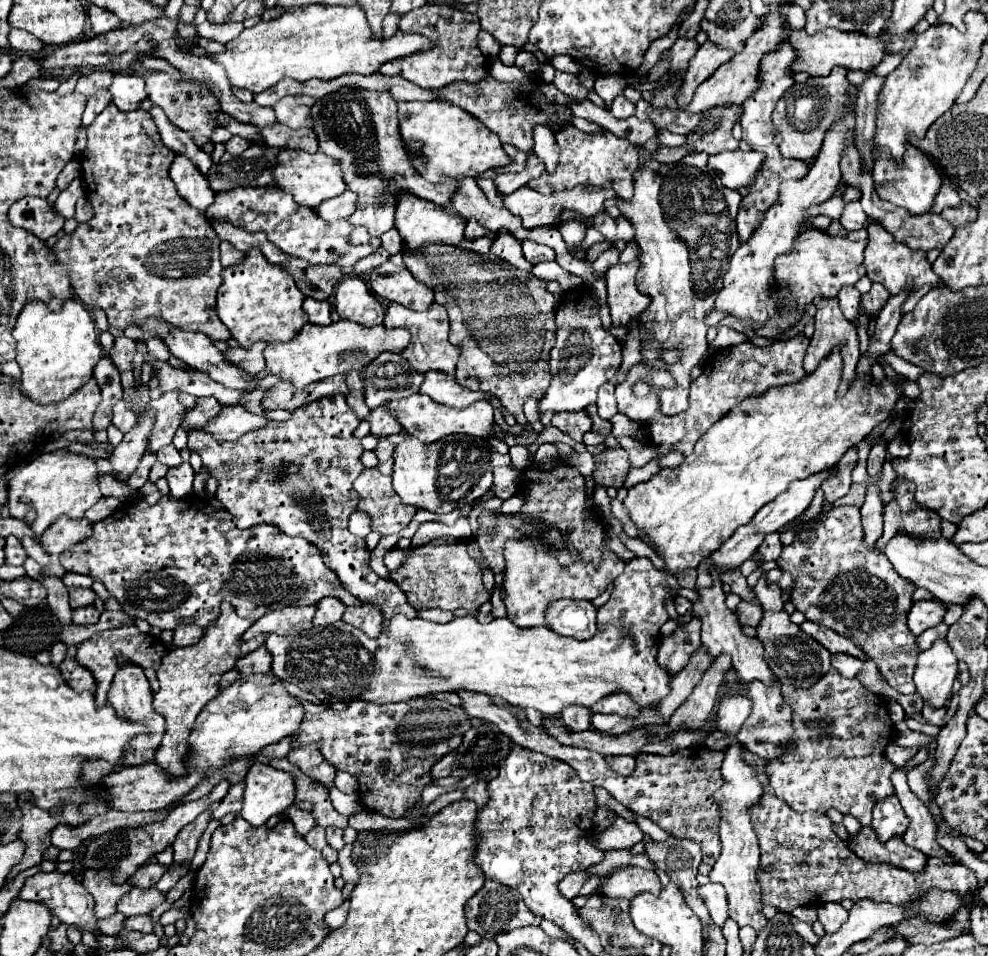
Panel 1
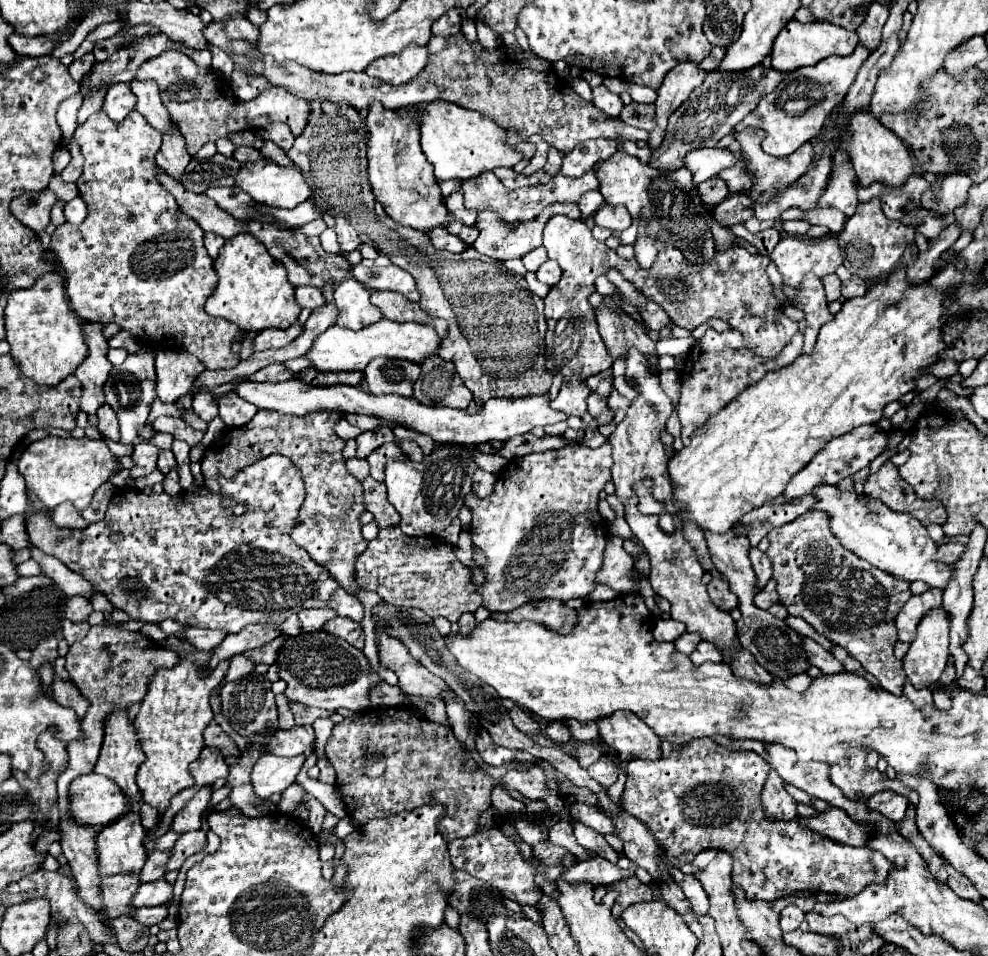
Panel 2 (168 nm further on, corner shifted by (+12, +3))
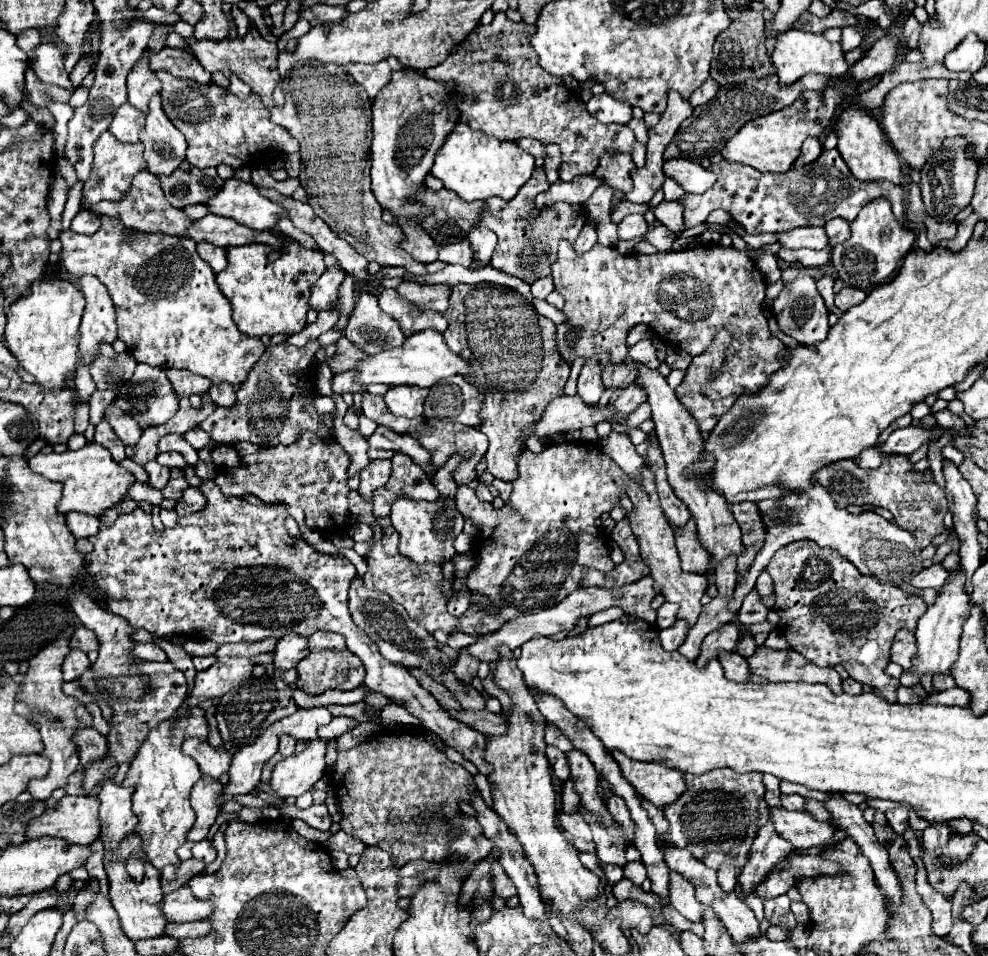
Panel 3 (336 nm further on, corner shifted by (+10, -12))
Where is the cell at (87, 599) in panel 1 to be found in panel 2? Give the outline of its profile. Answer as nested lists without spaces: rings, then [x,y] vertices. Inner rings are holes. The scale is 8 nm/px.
[[[73,595],[73,597],[67,597],[67,603],[65,603],[65,617],[71,619],[71,621],[87,621],[89,613],[91,613],[91,603],[87,601],[87,597],[83,595]]]

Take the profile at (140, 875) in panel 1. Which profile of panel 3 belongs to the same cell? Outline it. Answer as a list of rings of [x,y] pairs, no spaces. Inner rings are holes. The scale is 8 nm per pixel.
[[[185,860],[179,868],[175,866],[167,866],[161,872],[161,888],[165,894],[179,890],[181,886],[185,886],[193,876],[205,872],[205,864],[201,860]]]

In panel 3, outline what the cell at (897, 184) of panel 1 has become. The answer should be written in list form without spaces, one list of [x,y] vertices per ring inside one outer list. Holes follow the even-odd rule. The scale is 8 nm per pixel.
[[[853,104],[849,108],[845,108],[837,122],[835,122],[835,134],[837,134],[837,150],[841,152],[843,160],[847,162],[851,174],[857,180],[863,182],[871,182],[871,180],[889,180],[893,184],[901,184],[901,162],[899,156],[895,152],[895,148],[891,146],[891,142],[887,140],[885,132],[881,130],[879,122],[859,104]]]

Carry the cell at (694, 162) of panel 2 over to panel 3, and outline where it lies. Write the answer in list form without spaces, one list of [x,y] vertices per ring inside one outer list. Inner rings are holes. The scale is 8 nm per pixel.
[[[671,158],[663,164],[663,174],[673,178],[687,194],[703,194],[711,184],[715,184],[715,176],[697,162],[685,158]]]

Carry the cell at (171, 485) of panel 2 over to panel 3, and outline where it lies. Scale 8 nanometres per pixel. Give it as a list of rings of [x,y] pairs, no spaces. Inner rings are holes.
[[[187,488],[187,492],[183,492],[183,498],[177,504],[177,514],[179,516],[187,516],[187,514],[195,514],[199,510],[203,510],[207,504],[205,496],[199,492],[199,488]]]

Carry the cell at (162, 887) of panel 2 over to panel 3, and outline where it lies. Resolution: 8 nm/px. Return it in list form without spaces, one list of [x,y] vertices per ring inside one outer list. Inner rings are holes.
[[[179,888],[171,892],[163,900],[163,914],[171,922],[193,922],[203,920],[213,912],[211,900],[199,900],[191,892],[191,888]]]

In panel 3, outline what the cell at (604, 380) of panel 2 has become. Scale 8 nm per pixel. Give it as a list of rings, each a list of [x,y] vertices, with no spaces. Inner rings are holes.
[[[629,360],[619,362],[617,366],[611,364],[611,366],[607,366],[607,368],[603,370],[603,382],[605,382],[607,388],[613,386],[613,388],[621,390],[621,388],[629,386],[635,378],[637,378],[637,368],[631,366]]]

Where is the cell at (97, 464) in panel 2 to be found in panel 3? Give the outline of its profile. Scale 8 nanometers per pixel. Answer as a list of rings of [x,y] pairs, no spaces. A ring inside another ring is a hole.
[[[89,442],[81,450],[67,450],[67,452],[51,452],[51,454],[35,454],[29,460],[29,466],[33,472],[57,480],[63,484],[63,498],[59,502],[59,512],[67,514],[71,510],[87,512],[87,514],[103,514],[107,508],[119,504],[123,496],[127,494],[129,486],[135,484],[135,476],[113,462],[111,452],[95,442]]]

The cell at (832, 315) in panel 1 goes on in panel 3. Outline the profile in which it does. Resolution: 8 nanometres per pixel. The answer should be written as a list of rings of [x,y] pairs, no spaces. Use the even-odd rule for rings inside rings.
[[[803,272],[793,282],[785,282],[785,288],[773,302],[773,316],[777,318],[779,328],[791,338],[795,338],[799,344],[805,344],[809,348],[815,348],[815,344],[819,344],[827,336],[827,330],[829,330],[827,314],[829,312],[825,308],[825,302],[819,296],[815,286],[815,278]]]

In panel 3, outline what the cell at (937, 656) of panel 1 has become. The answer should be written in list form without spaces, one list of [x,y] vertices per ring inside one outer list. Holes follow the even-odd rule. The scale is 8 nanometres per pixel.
[[[959,568],[957,572],[949,572],[947,582],[943,584],[943,588],[937,592],[937,598],[933,604],[927,606],[927,612],[919,618],[917,630],[915,630],[915,638],[917,638],[917,646],[919,646],[919,654],[913,660],[913,668],[909,672],[903,672],[899,682],[903,686],[913,686],[919,684],[921,676],[925,672],[935,674],[947,674],[951,664],[957,660],[957,648],[959,648],[959,638],[961,638],[961,626],[969,616],[969,594],[965,588],[965,574]]]

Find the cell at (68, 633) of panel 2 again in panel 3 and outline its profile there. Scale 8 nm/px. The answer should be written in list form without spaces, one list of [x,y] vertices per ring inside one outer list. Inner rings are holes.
[[[73,650],[73,652],[67,656],[67,660],[63,662],[63,678],[65,678],[65,682],[79,680],[81,674],[83,674],[89,666],[91,666],[91,662],[89,662],[87,654],[81,652],[81,650]]]

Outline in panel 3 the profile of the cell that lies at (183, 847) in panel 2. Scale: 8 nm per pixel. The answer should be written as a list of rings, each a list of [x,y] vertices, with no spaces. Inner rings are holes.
[[[205,838],[205,840],[201,840],[201,842],[197,842],[195,846],[193,846],[193,856],[197,858],[197,860],[203,860],[205,864],[211,864],[213,860],[215,860],[215,848],[213,848],[213,844]]]

